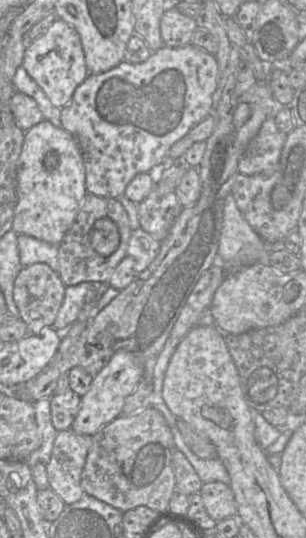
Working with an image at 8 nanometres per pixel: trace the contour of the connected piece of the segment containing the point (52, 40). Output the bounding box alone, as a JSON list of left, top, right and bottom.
[22,18,89,109]

